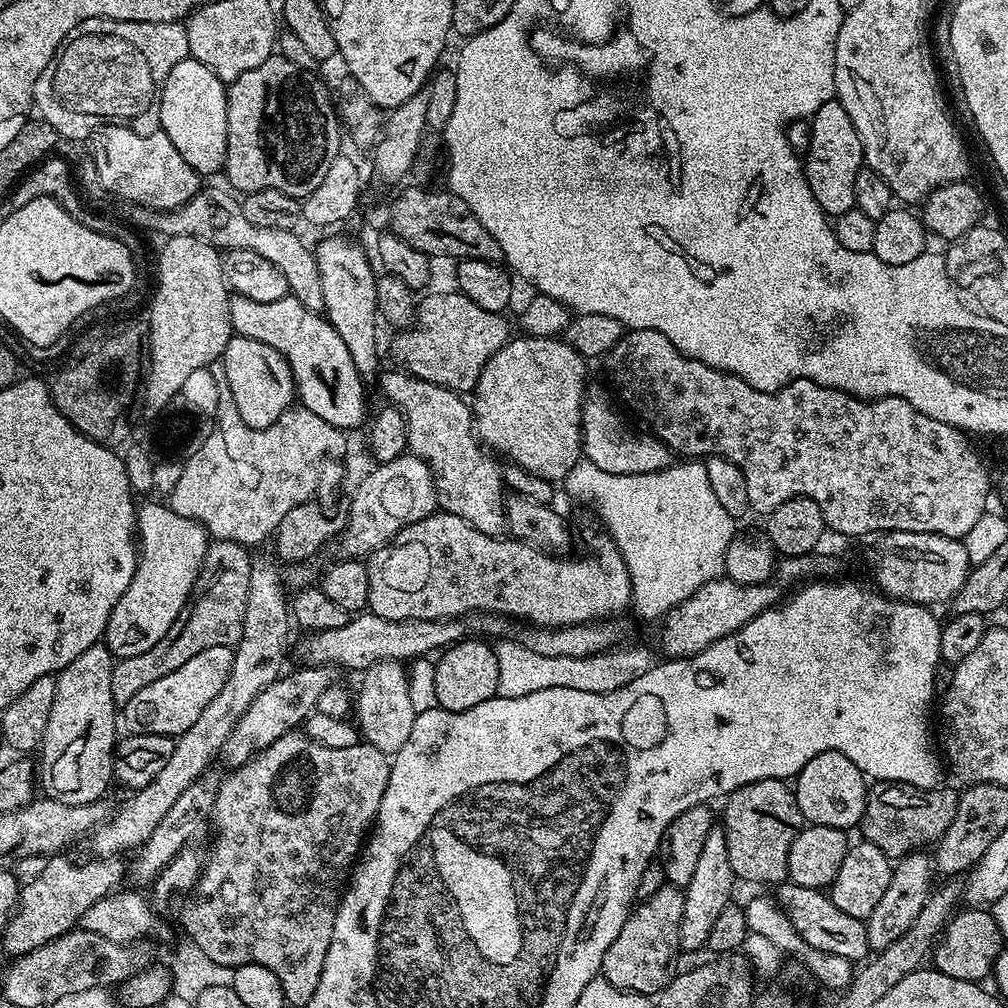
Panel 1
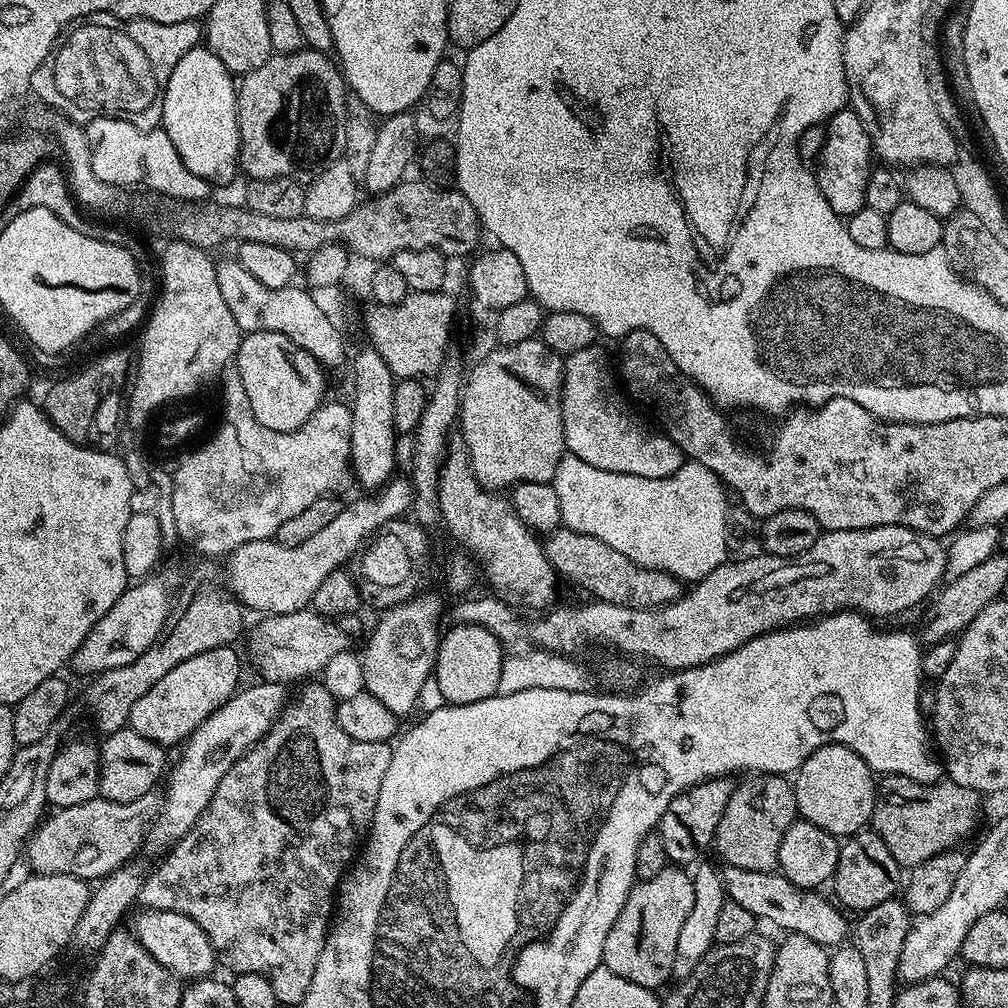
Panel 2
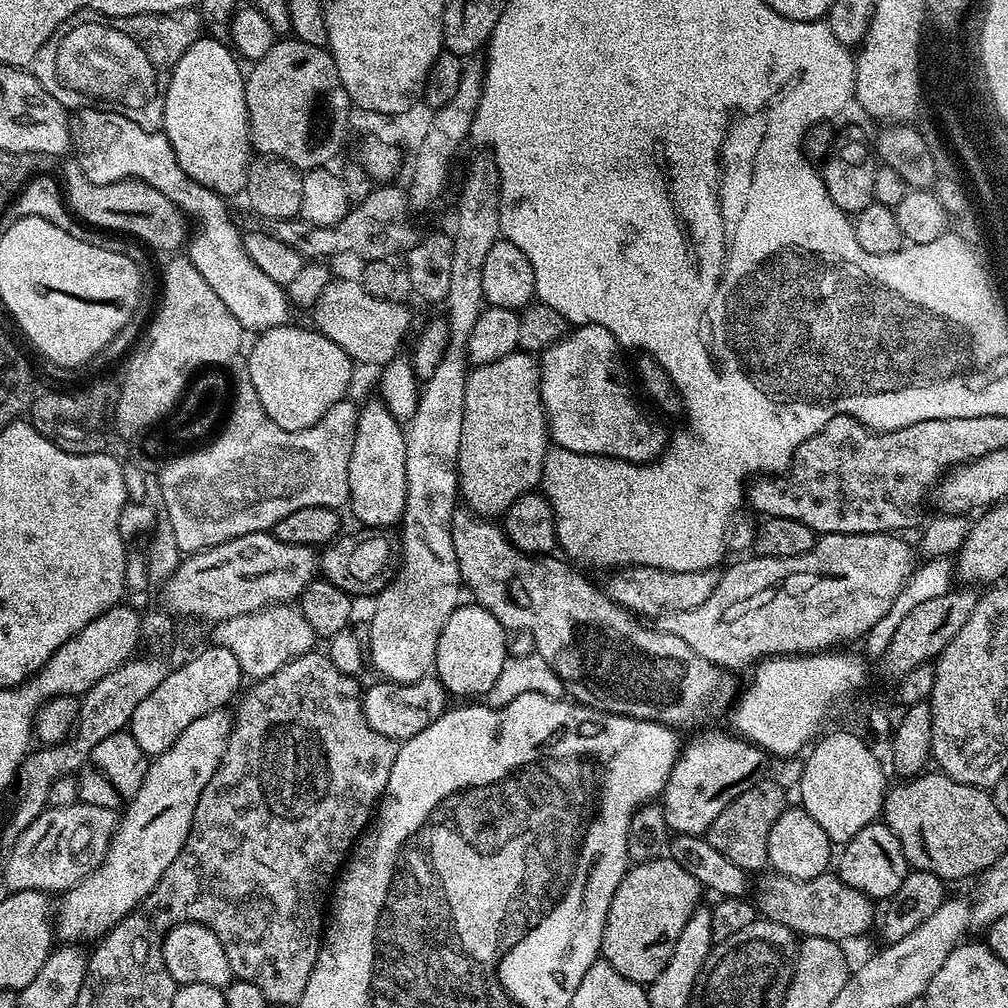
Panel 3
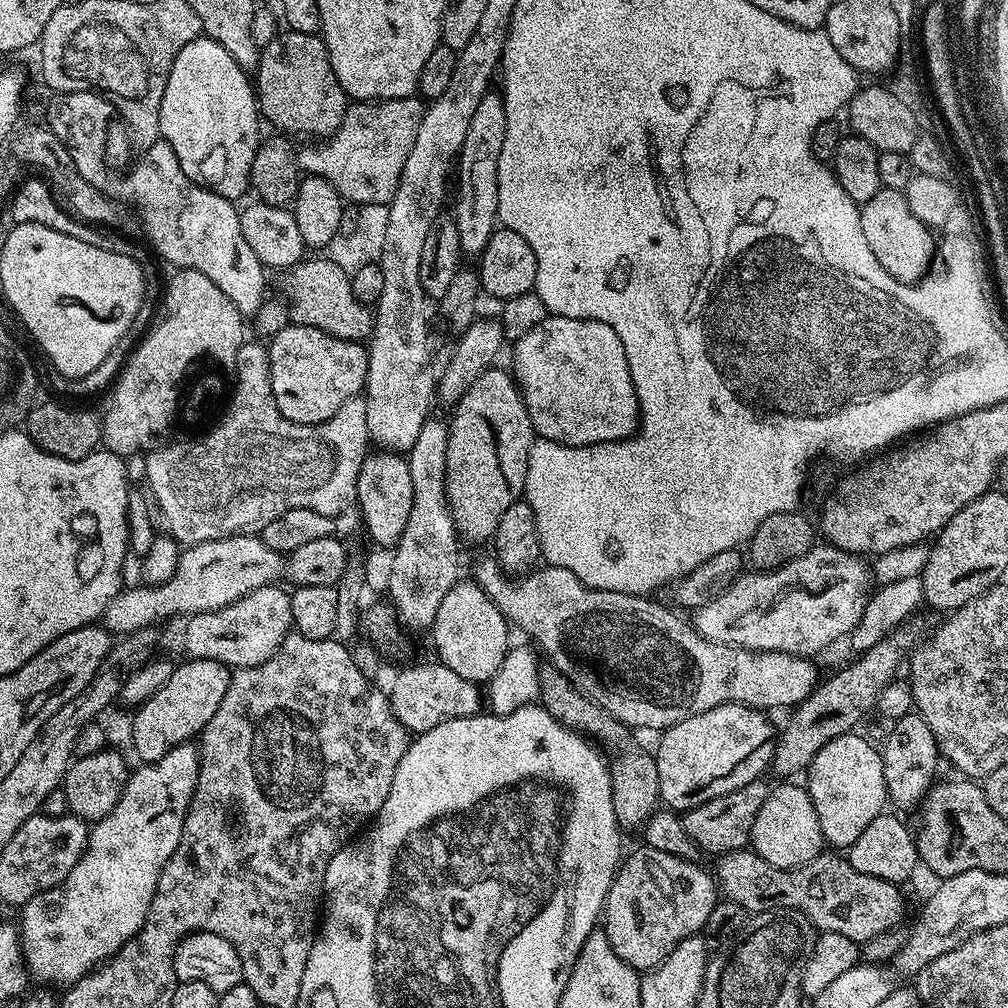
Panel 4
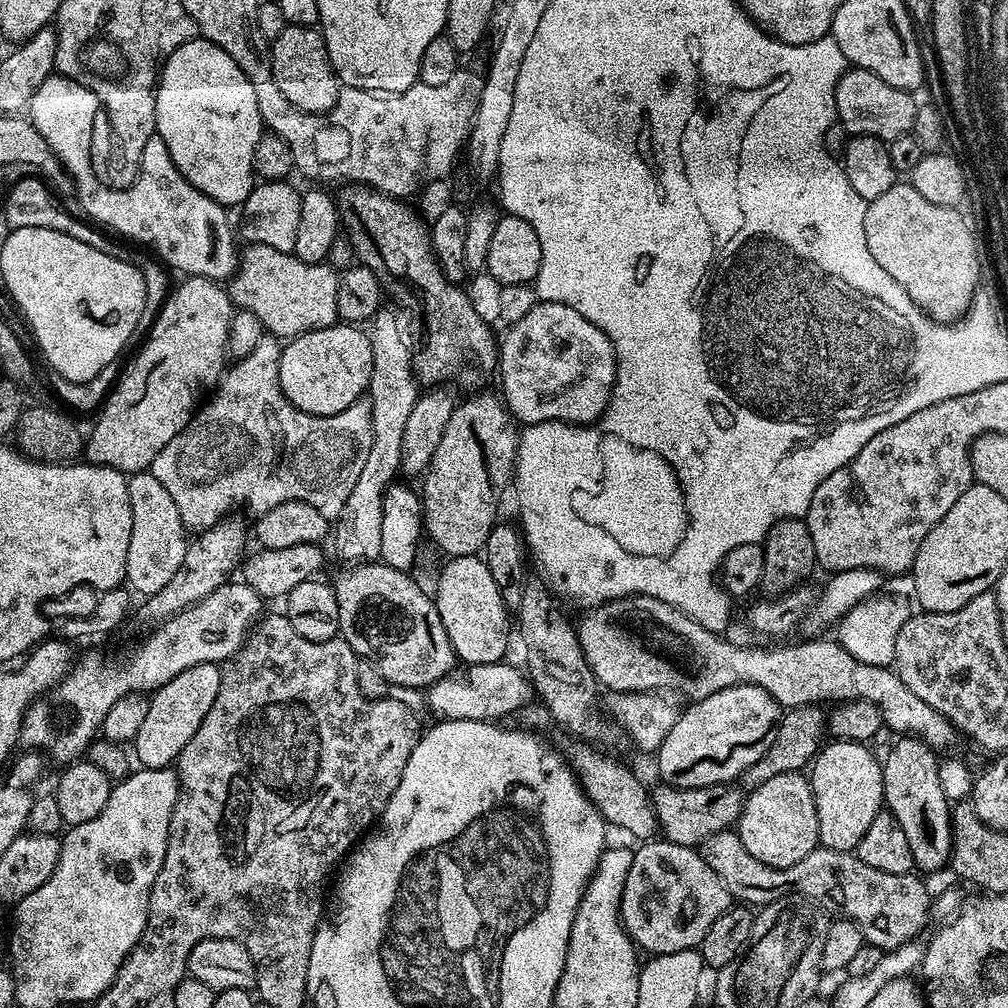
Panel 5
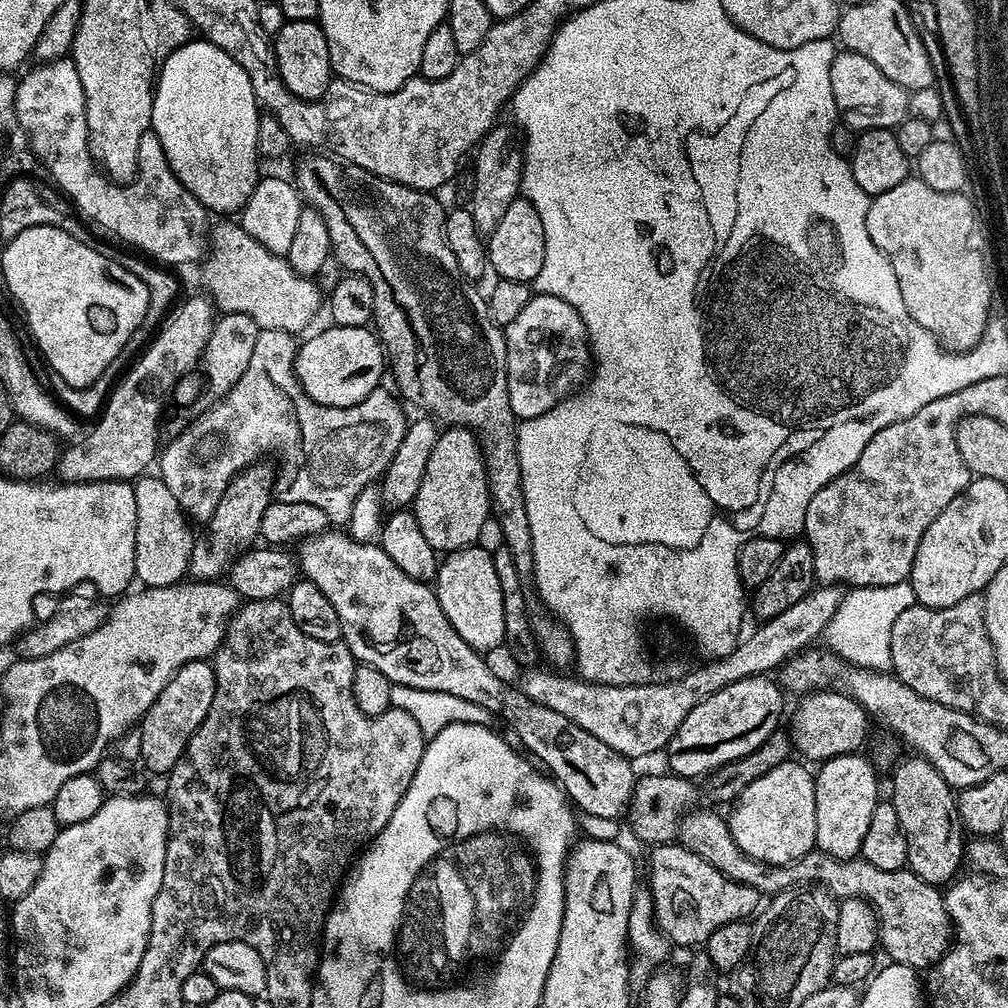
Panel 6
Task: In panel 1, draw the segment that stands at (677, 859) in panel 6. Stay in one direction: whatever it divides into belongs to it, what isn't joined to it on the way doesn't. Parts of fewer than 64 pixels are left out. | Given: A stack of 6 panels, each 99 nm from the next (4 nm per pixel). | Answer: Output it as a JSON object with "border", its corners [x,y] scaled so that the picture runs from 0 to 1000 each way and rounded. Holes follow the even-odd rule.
{"border":[[[660,879],[646,891],[634,894],[624,904],[613,931],[605,935],[605,942],[597,950],[595,963],[598,971],[622,984],[635,984],[650,989],[663,977],[669,967],[667,955],[676,943],[675,916],[679,902],[679,886],[670,879]]]}

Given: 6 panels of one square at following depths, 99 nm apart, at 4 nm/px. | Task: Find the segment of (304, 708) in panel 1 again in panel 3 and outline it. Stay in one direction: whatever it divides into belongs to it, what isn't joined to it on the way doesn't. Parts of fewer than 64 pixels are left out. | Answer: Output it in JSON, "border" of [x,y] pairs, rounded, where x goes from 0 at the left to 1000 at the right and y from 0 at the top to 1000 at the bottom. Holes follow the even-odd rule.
{"border":[[[225,701],[212,704],[208,708],[200,708],[200,712],[188,716],[188,720],[185,720],[185,724],[177,728],[177,736],[173,736],[169,744],[165,744],[148,757],[145,772],[141,780],[137,780],[137,788],[133,788],[133,792],[118,811],[115,826],[111,828],[111,834],[105,843],[105,851],[88,869],[78,873],[72,881],[59,890],[58,900],[54,905],[54,929],[57,934],[98,934],[121,910],[131,906],[147,890],[149,883],[153,883],[153,879],[157,879],[161,867],[165,867],[165,859],[169,859],[169,855],[177,851],[188,827],[196,792],[200,784],[204,784],[204,776],[212,772],[212,764],[216,764],[220,756],[226,729],[230,726],[231,713],[231,707]]]}

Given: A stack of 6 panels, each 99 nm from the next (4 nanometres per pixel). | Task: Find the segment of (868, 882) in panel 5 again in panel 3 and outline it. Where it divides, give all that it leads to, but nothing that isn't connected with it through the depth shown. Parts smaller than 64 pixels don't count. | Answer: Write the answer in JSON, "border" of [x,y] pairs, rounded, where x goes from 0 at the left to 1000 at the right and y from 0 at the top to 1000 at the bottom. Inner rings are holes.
{"border":[[[762,863],[754,871],[748,877],[751,906],[759,913],[779,917],[795,930],[811,929],[838,935],[844,929],[855,928],[865,917],[866,894],[859,887],[847,883],[847,879],[839,879],[832,868],[818,867],[803,873],[789,873]]]}

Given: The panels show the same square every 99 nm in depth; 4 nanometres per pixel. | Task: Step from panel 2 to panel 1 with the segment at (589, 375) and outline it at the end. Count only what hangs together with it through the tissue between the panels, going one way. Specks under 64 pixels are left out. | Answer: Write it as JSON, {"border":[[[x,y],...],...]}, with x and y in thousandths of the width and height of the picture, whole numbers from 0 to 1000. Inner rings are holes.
{"border":[[[595,393],[589,394],[588,397],[587,394],[580,396],[575,416],[578,455],[589,458],[589,462],[593,462],[593,466],[601,466],[601,470],[645,470],[668,463],[667,445],[662,444],[652,433],[642,428],[630,429],[615,414],[616,406],[611,405],[607,405],[606,399]]]}

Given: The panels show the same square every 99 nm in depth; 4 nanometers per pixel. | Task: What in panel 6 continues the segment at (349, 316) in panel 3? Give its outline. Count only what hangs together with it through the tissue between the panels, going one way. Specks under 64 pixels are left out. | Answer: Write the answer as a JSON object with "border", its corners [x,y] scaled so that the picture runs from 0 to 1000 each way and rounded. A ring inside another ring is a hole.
{"border":[[[237,221],[214,222],[208,226],[208,249],[200,259],[202,265],[202,282],[205,293],[211,303],[219,311],[244,312],[250,315],[257,326],[278,327],[289,331],[297,331],[313,313],[313,309],[319,306],[319,291],[313,277],[297,274],[286,263],[281,254],[274,254],[264,244],[260,244]]]}

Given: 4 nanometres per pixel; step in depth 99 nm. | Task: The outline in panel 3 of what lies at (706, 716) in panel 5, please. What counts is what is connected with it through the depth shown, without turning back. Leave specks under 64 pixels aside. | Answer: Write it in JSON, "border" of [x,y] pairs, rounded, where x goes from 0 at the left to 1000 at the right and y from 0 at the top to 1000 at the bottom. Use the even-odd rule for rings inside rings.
{"border":[[[698,728],[691,734],[685,735],[684,738],[682,735],[676,741],[675,753],[665,764],[665,772],[657,787],[659,811],[668,826],[676,829],[698,829],[708,815],[708,812],[712,812],[712,808],[716,808],[716,804],[720,804],[720,800],[724,800],[724,796],[728,796],[728,792],[732,792],[732,788],[744,784],[744,780],[757,767],[754,765],[757,764],[758,753],[760,753],[758,743],[733,729],[725,729]]]}

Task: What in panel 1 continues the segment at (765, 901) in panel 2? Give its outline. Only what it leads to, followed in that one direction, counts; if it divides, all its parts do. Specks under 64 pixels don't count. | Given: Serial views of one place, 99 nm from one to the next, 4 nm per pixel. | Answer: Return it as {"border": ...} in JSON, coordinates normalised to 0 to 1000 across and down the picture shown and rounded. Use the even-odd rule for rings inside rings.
{"border":[[[779,875],[769,885],[768,892],[788,923],[792,923],[792,927],[796,927],[798,934],[808,938],[808,942],[819,942],[819,946],[831,946],[846,954],[856,953],[862,947],[857,914],[831,903],[820,884]]]}

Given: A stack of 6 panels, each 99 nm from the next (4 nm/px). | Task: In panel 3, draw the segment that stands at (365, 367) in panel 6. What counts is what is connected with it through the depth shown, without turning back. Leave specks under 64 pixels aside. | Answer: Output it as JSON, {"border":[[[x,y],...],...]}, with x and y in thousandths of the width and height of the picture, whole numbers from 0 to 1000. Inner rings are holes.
{"border":[[[293,319],[278,321],[274,325],[266,325],[253,334],[250,346],[244,349],[248,379],[260,399],[260,407],[280,427],[295,429],[312,423],[331,403],[331,399],[342,396],[346,392],[345,384],[349,381],[349,365],[351,358],[345,354],[343,347],[335,343],[335,339],[327,339],[327,335],[313,328],[313,324],[297,325]]]}

